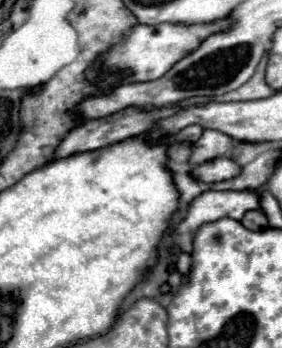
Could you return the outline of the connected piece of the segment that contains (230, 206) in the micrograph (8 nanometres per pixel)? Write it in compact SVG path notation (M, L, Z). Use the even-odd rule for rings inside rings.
M206 190L190 204L188 216L178 224L174 232L174 240L184 252L192 252L194 234L200 230L202 224L216 222L220 218L242 220L244 214L250 210L262 210L260 194L254 190L244 192Z

